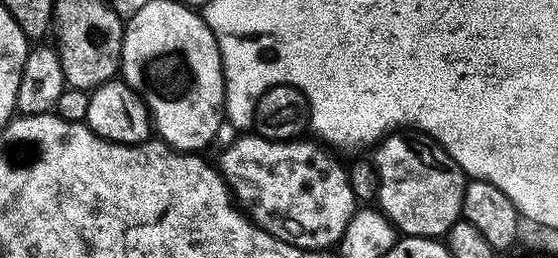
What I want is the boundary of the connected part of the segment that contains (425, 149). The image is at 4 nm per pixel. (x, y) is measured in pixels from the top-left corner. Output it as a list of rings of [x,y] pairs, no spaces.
[[[393,133],[381,139],[374,151],[376,172],[380,175],[379,210],[383,211],[401,236],[422,235],[444,237],[462,217],[466,172],[454,161],[452,154],[423,133]]]

